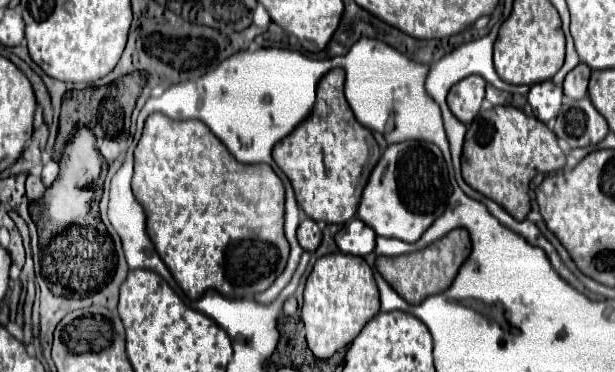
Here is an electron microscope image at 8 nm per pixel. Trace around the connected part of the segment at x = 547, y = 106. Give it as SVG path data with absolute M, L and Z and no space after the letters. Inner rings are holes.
M550 80L538 82L530 88L528 92L528 104L532 108L532 114L542 120L548 122L552 118L558 116L560 112L560 104L562 104L562 88L552 84Z

